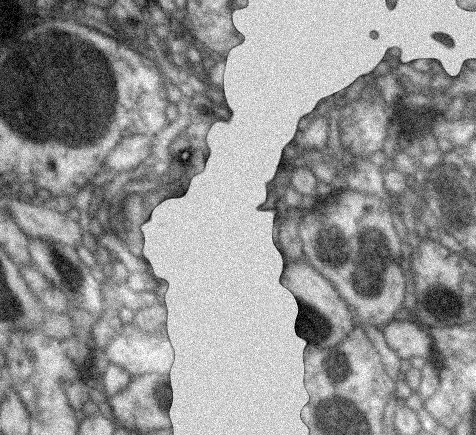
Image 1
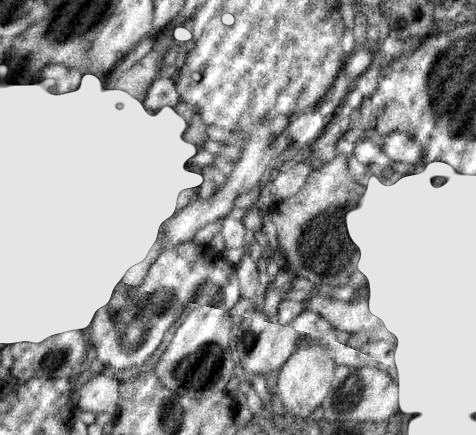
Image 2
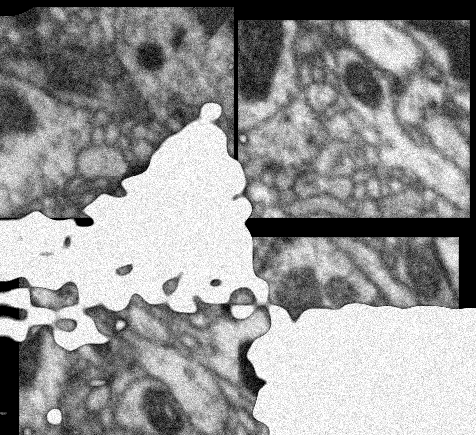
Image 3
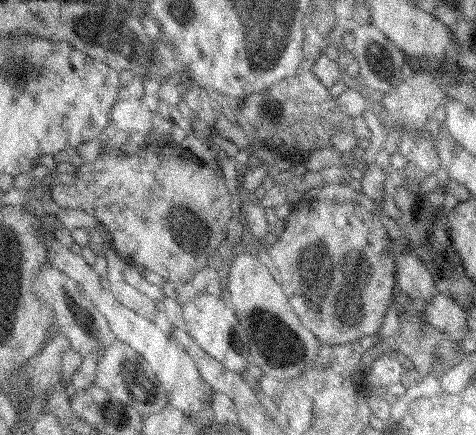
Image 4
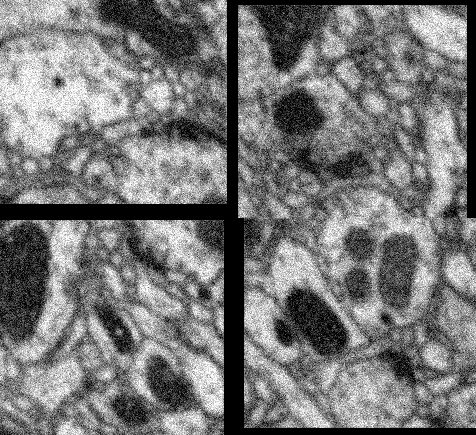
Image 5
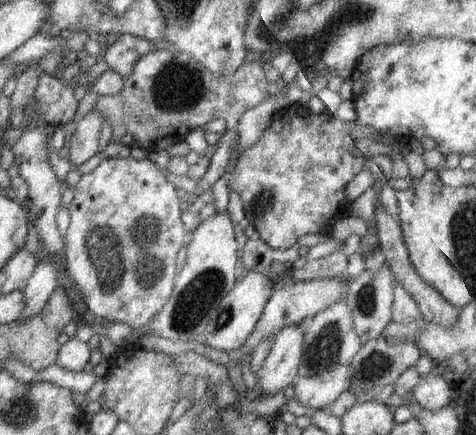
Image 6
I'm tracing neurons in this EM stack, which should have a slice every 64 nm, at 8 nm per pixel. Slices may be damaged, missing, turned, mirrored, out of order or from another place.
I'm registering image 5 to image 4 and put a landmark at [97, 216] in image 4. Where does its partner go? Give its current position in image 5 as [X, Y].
[121, 199]

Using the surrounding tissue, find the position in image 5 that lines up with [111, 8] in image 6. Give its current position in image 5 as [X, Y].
[359, 30]

